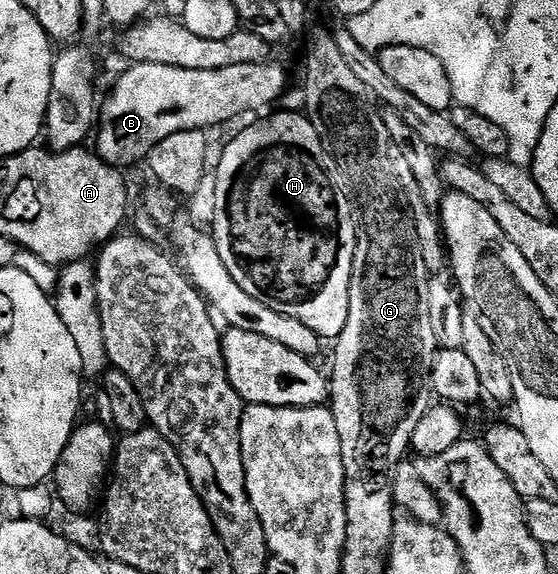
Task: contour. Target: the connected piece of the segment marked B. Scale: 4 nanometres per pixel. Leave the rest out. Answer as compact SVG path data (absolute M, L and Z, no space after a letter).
M270 59L267 61L260 61L259 63L239 63L235 67L223 67L219 71L191 71L184 69L178 65L164 65L163 63L143 63L138 65L136 63L128 66L129 70L122 75L117 81L117 86L114 87L110 93L109 98L104 98L103 104L99 109L99 120L95 126L95 141L97 137L97 146L95 152L98 157L101 157L106 164L112 167L126 167L125 165L133 165L136 161L144 162L152 149L159 143L163 143L163 139L167 139L167 135L175 135L179 131L195 131L196 129L202 131L210 131L216 125L225 125L228 121L233 121L236 117L241 117L244 113L253 113L256 109L265 109L268 105L276 106L281 97L284 96L286 90L290 88L289 77L285 74L285 69L281 65L276 65L276 60Z

